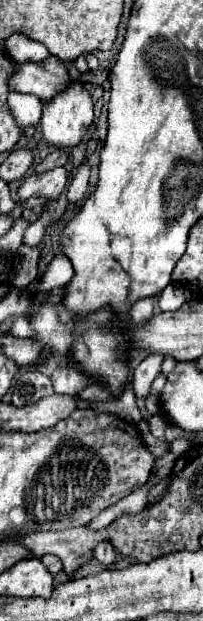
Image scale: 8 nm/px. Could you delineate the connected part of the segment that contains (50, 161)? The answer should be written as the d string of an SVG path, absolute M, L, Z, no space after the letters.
M55 149L55 151L51 151L51 153L43 159L41 165L35 167L35 171L41 173L43 169L51 169L51 167L57 167L57 165L65 165L67 159L69 159L69 153L67 153L65 149Z

